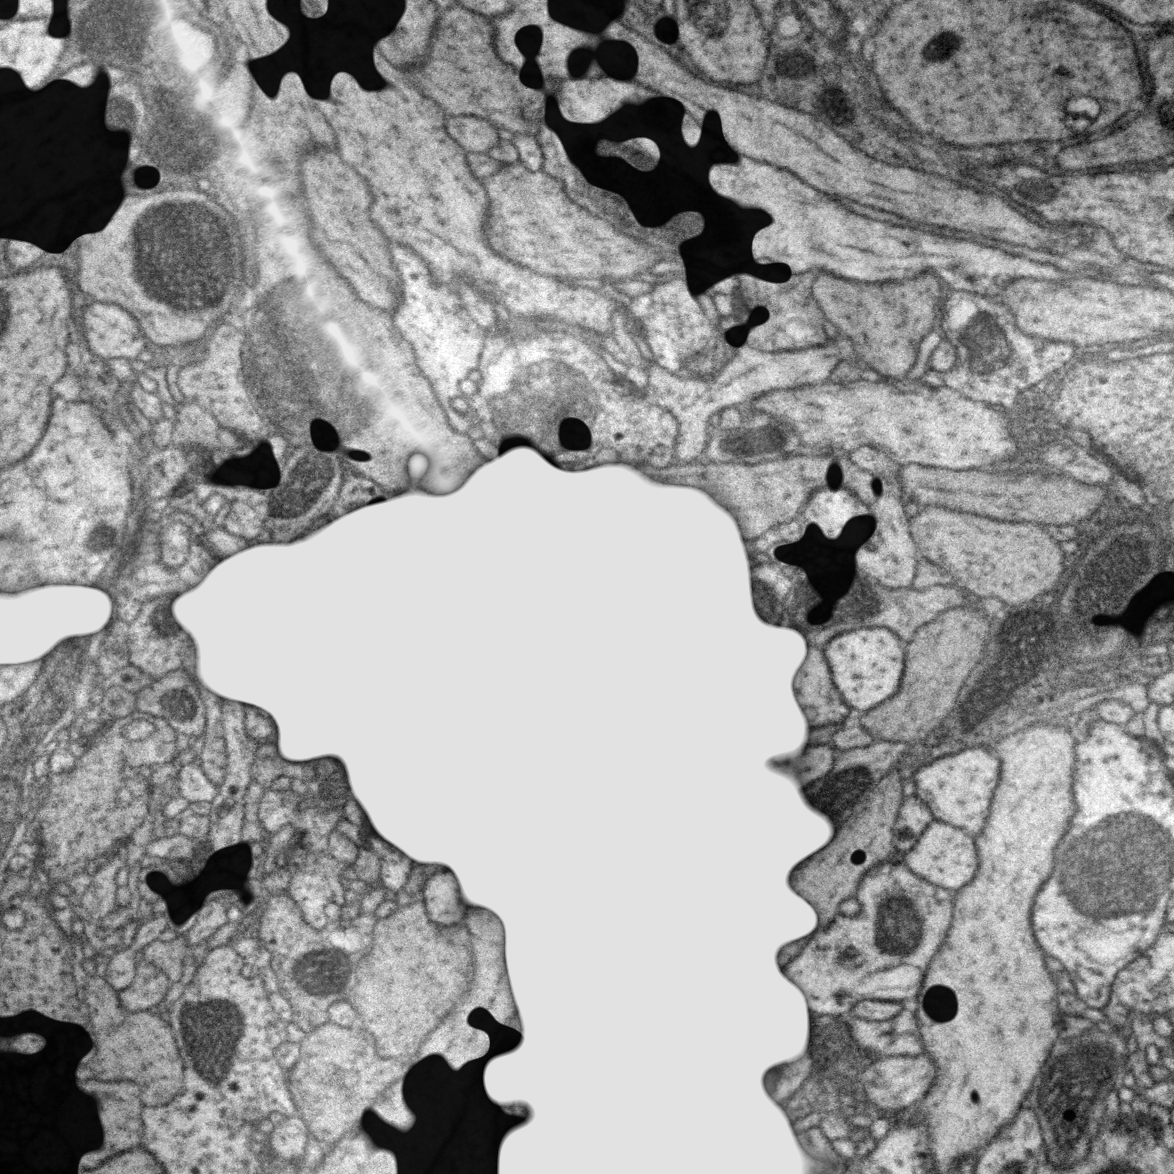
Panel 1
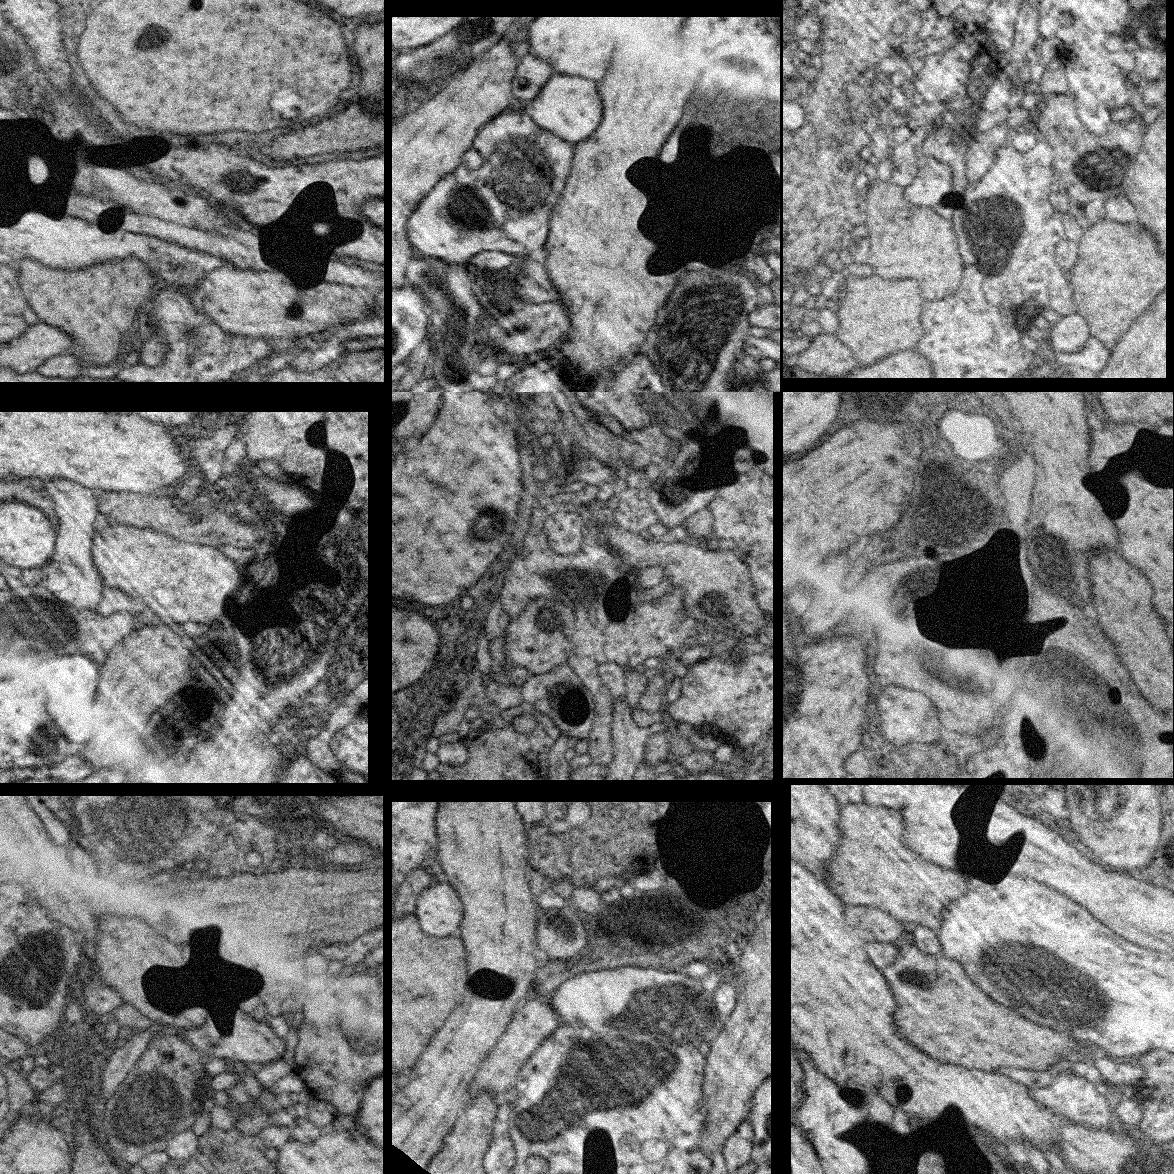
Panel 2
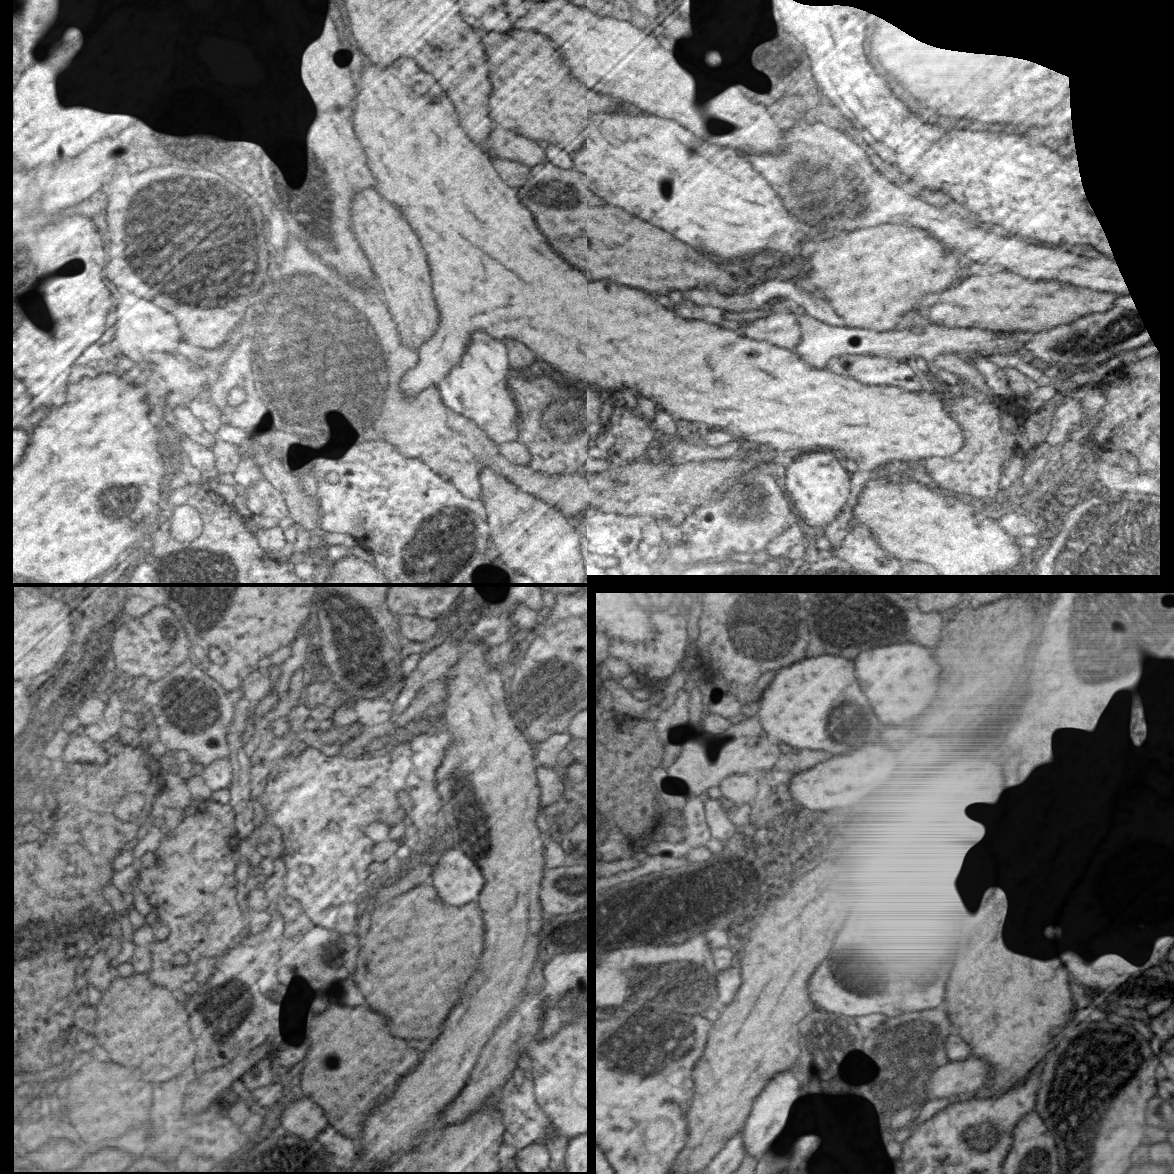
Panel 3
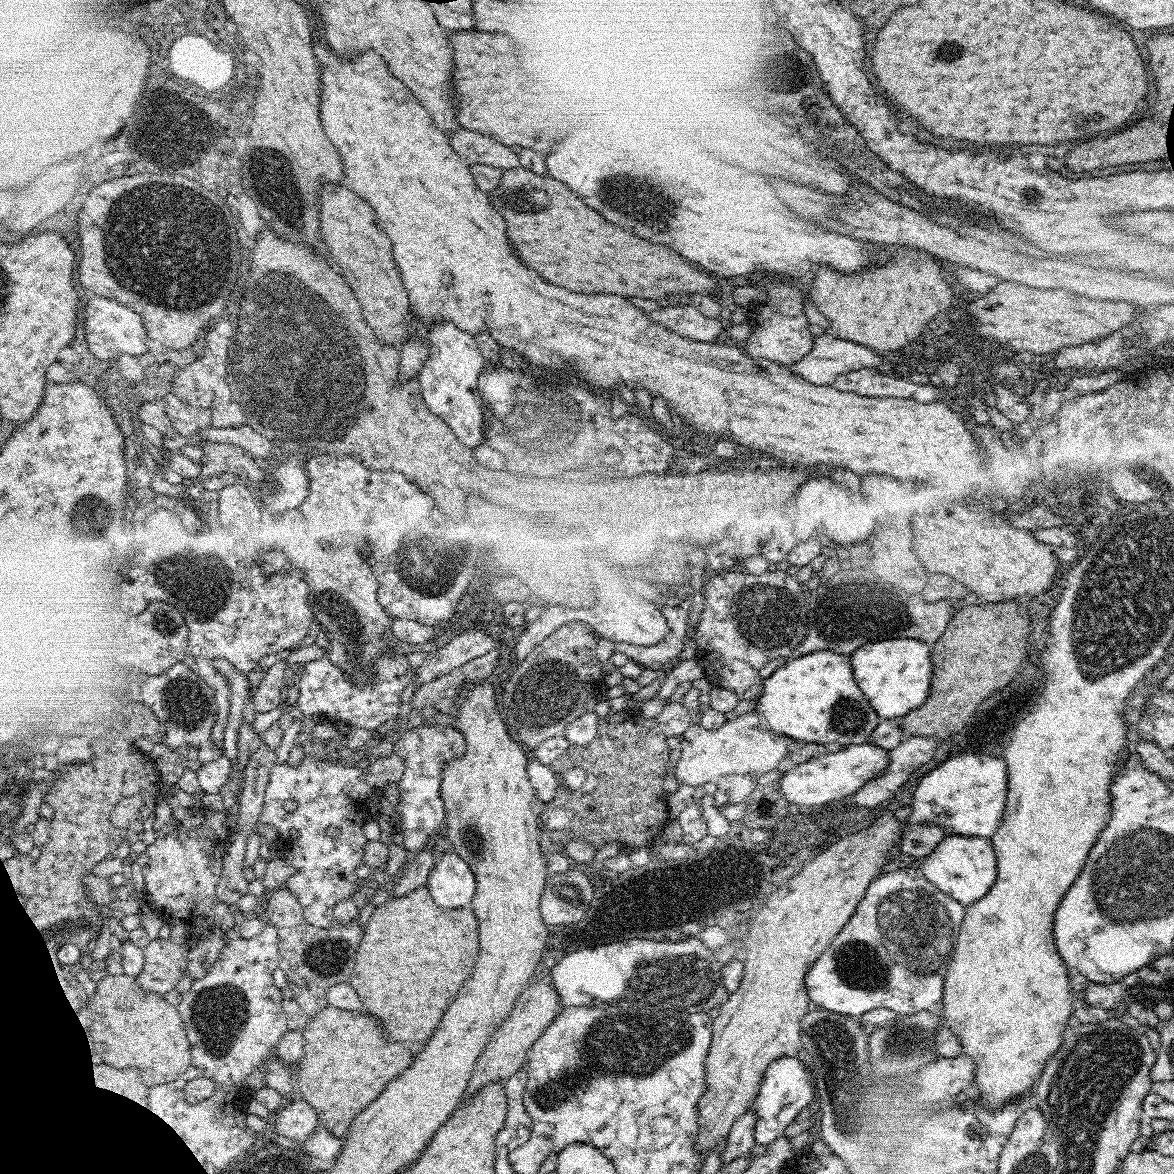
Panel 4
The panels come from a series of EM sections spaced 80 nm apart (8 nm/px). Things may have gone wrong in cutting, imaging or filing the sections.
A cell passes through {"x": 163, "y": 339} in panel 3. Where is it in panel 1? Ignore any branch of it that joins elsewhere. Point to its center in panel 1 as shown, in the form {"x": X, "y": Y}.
{"x": 113, "y": 333}

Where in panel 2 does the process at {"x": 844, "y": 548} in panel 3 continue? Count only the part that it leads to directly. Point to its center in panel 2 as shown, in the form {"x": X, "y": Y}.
{"x": 69, "y": 575}

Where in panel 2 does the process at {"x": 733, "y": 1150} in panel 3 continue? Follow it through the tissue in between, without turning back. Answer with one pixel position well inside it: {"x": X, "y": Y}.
{"x": 737, "y": 1152}

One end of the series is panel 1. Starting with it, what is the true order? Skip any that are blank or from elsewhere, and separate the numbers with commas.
1, 2, 4, 3

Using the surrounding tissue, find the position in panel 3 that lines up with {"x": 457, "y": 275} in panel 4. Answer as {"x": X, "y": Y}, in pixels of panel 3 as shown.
{"x": 480, "y": 270}

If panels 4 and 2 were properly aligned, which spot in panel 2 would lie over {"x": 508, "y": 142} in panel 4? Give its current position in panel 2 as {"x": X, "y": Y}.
{"x": 907, "y": 919}

